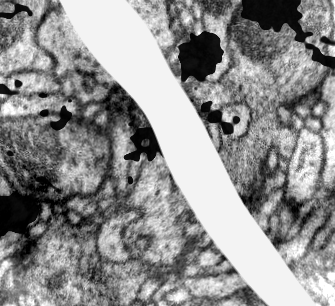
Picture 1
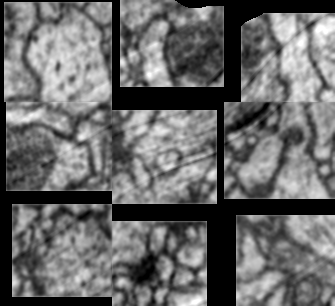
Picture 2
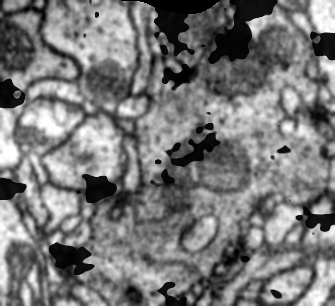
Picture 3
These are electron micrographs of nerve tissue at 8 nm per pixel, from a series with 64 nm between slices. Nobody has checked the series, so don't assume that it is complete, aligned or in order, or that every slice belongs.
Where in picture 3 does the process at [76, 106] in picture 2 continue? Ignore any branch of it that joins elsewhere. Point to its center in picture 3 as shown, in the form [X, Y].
[96, 31]

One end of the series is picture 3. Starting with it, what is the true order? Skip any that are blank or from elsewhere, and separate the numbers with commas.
3, 1, 2

